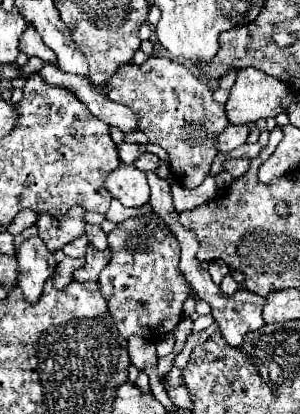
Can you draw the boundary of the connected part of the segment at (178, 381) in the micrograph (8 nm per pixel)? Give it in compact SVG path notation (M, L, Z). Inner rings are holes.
M174 365L174 367L172 367L172 371L168 373L166 381L164 381L164 389L166 389L166 391L170 391L170 389L180 387L180 385L184 385L184 379L182 379L182 369Z

